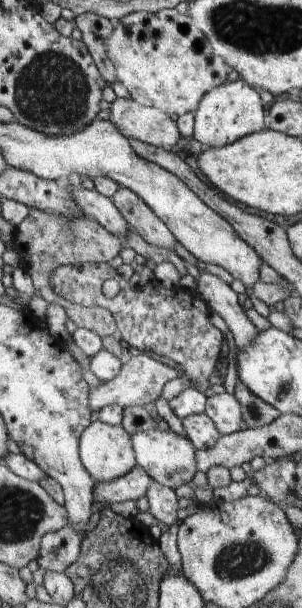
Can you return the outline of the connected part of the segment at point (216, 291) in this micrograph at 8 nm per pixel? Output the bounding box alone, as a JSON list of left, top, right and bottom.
[198,267,259,350]

